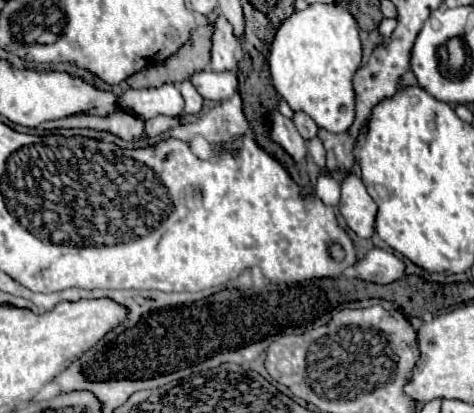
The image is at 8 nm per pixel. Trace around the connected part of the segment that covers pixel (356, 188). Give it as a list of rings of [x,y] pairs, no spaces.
[[[347,174],[341,182],[341,198],[339,212],[345,218],[347,226],[361,238],[369,238],[375,228],[377,204],[367,194],[361,178],[355,174]]]

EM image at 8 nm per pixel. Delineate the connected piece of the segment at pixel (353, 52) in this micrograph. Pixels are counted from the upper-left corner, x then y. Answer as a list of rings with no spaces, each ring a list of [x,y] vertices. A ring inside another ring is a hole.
[[[311,4],[305,10],[293,12],[275,32],[271,50],[269,50],[269,68],[273,76],[275,90],[289,102],[289,106],[297,112],[307,112],[317,126],[329,132],[347,132],[347,128],[355,120],[355,92],[353,92],[353,74],[361,64],[361,40],[359,28],[349,12],[347,4]]]

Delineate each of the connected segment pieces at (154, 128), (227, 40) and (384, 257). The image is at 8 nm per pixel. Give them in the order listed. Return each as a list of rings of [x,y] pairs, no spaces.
[[[155,116],[155,118],[151,118],[151,120],[145,122],[145,130],[147,130],[151,136],[157,136],[157,134],[169,130],[169,128],[175,126],[175,124],[179,124],[177,118],[167,118],[167,116],[163,116],[163,120],[157,120],[157,116]]]
[[[217,14],[213,20],[213,38],[211,38],[211,70],[225,72],[233,70],[239,54],[239,40],[233,34],[231,24],[223,14]]]
[[[373,248],[373,250],[365,252],[357,260],[355,270],[367,282],[391,284],[391,282],[399,280],[405,274],[405,264],[395,254],[379,250],[379,248]]]

